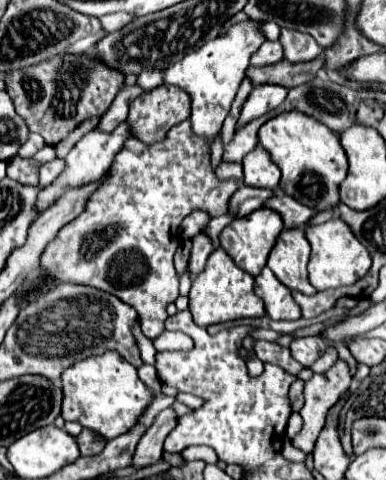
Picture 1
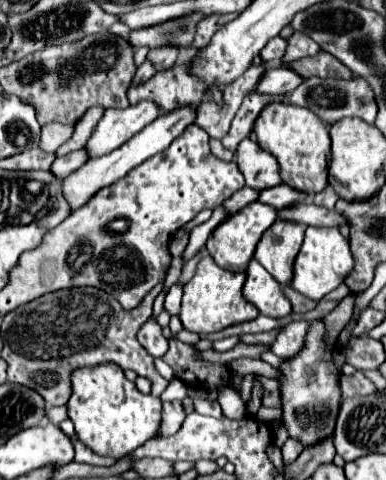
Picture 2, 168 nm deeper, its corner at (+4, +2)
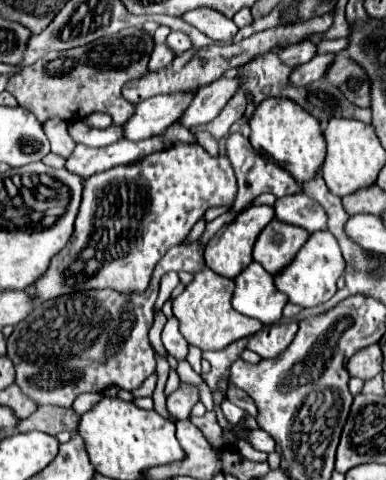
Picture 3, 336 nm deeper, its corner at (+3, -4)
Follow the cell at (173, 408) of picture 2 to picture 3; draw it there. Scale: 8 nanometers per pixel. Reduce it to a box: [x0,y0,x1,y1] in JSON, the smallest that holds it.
[166,382,200,420]

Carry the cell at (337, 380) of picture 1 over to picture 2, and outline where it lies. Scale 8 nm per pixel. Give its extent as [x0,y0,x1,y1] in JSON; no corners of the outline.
[283,438,303,464]

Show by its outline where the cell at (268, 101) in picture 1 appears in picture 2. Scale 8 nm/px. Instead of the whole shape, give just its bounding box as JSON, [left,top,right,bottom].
[255,68,301,94]

